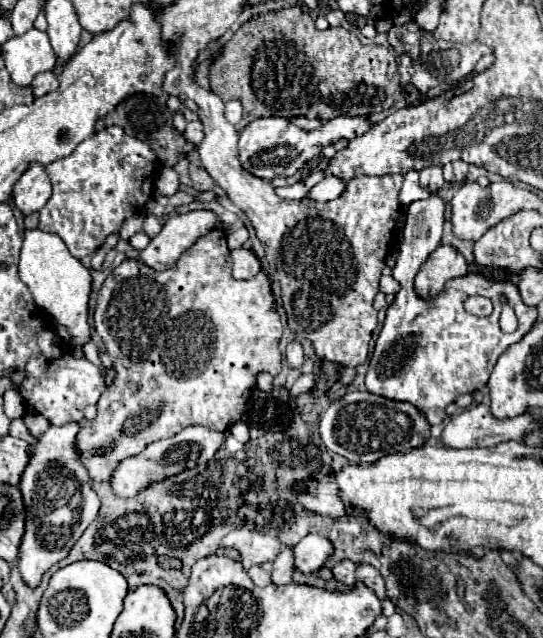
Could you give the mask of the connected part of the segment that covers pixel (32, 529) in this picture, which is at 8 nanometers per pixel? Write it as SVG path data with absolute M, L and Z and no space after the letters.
M70 422L66 426L50 426L28 446L30 460L18 486L26 508L18 570L24 584L30 588L40 586L44 572L64 560L88 524L98 518L100 498L92 488L88 470L80 462L80 450L76 448L78 432L78 422Z

